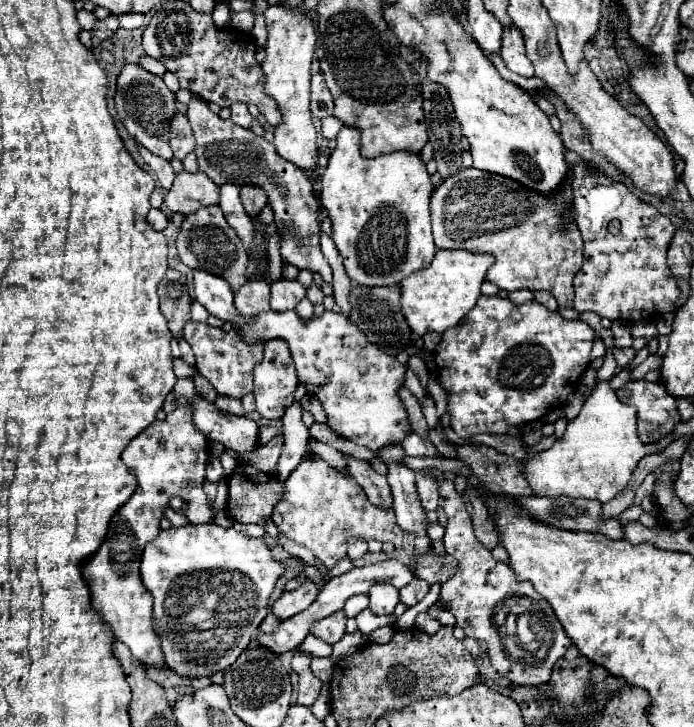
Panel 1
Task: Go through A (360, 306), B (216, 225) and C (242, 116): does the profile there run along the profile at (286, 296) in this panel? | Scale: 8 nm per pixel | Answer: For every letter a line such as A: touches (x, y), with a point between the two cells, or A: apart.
A: apart
B: apart
C: apart

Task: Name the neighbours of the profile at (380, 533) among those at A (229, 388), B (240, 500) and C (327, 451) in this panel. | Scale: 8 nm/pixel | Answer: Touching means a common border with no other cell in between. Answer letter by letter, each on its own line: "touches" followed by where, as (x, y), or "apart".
A: apart
B: touches (278, 501)
C: touches (331, 466)

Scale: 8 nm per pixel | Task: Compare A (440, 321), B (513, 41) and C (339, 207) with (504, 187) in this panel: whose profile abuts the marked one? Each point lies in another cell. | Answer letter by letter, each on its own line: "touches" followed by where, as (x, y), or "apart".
A: touches (458, 248)
B: apart
C: touches (430, 220)

